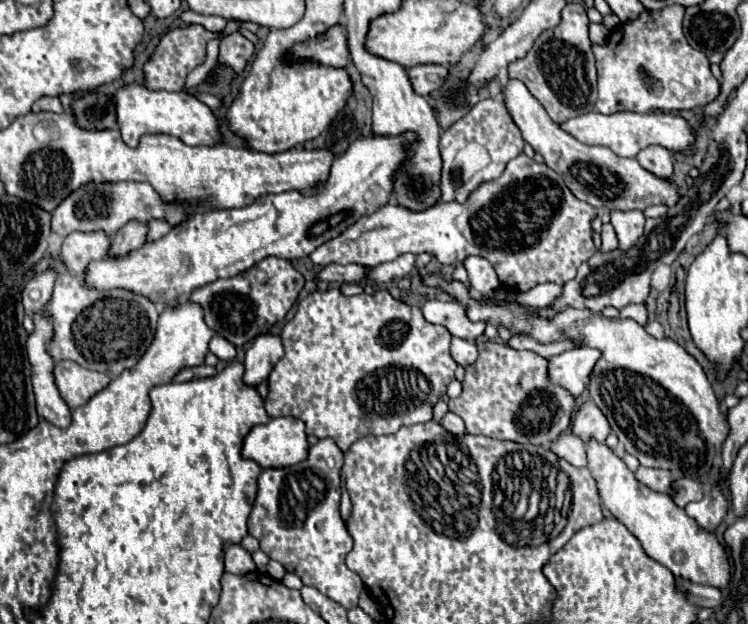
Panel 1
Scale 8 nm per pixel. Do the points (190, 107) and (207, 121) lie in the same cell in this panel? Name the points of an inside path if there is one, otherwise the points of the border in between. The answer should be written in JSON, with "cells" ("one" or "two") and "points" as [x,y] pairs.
{"cells":"one","points":[[200,111]]}

